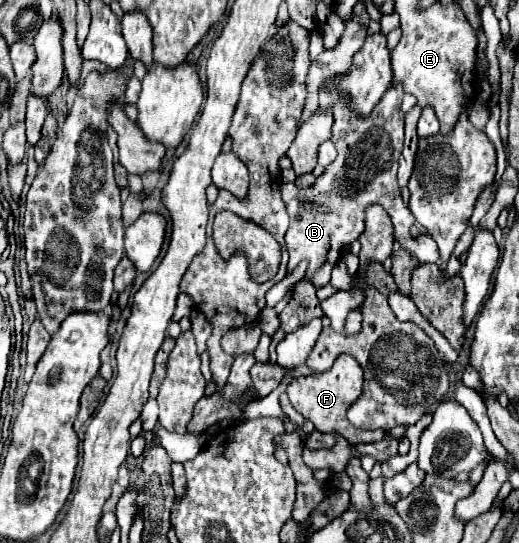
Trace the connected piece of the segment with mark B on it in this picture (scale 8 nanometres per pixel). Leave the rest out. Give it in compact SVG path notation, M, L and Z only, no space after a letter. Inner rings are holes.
M401 83L391 85L367 119L347 107L347 97L343 97L341 103L335 103L333 107L335 125L331 141L339 153L333 165L327 167L323 177L319 177L311 189L299 189L295 183L281 185L283 201L287 205L287 213L291 215L291 225L285 233L285 247L289 253L287 271L293 271L301 261L309 261L307 277L315 277L315 287L329 283L331 269L339 261L341 251L365 229L365 209L375 203L383 205L383 209L389 213L395 239L407 251L415 253L420 264L439 259L437 245L427 235L419 235L419 239L409 235L415 219L401 201L397 185L397 161L404 146L404 113L401 111L403 95L405 93Z

